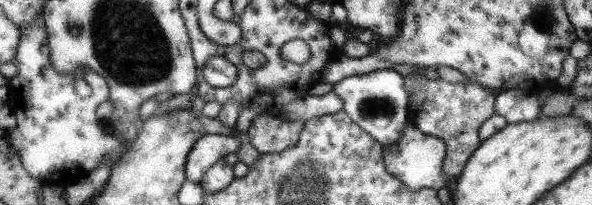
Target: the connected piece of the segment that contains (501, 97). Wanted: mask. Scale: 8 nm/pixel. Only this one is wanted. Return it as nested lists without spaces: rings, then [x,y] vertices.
[[[520,88],[499,91],[494,98],[494,112],[503,117],[505,121],[507,121],[507,124],[531,122],[541,117],[539,100],[537,99],[536,92]]]

